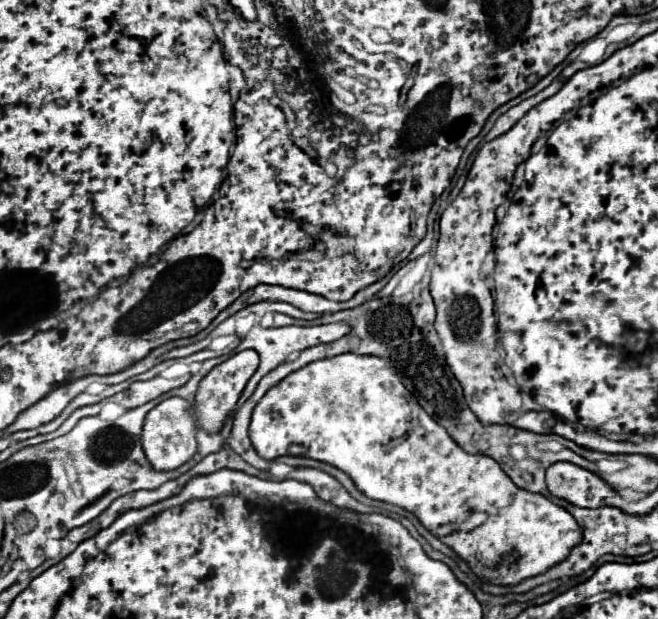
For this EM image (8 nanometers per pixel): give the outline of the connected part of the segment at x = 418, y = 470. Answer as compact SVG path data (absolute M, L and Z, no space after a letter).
M347 352L347 354L333 356L333 358L315 360L315 362L307 364L307 366L303 366L303 368L291 372L291 374L285 376L279 384L275 384L275 386L259 400L259 404L255 406L253 416L251 416L251 424L249 424L249 438L251 438L251 442L253 442L255 450L257 450L257 454L259 454L261 458L265 458L265 460L273 460L273 458L279 458L279 456L285 456L285 454L297 454L297 456L307 456L307 458L313 458L313 460L321 460L321 462L325 462L325 464L331 464L331 466L343 470L343 472L355 482L357 490L361 490L367 498L383 500L383 502L401 506L401 508L405 508L407 512L413 512L413 514L419 518L419 522L421 522L429 532L433 532L433 534L437 534L437 528L443 526L443 524L463 522L473 510L483 510L483 512L487 514L487 520L485 520L485 524L481 524L479 528L475 528L475 530L471 530L471 532L461 532L461 530L459 530L459 532L453 532L453 534L449 534L449 536L439 536L439 540L441 540L443 544L447 544L449 548L453 548L453 552L455 552L459 558L463 558L463 560L471 566L471 570L473 570L483 582L485 582L483 568L487 568L487 566L497 566L497 564L499 564L503 558L507 558L513 550L521 554L523 566L527 564L527 570L521 572L521 580L525 580L525 578L531 578L531 576L539 576L539 574L547 572L549 568L553 568L555 564L563 562L563 560L569 556L569 552L583 540L583 528L577 524L577 520L575 520L565 508L553 504L553 502L547 500L545 496L539 496L539 494L533 494L533 492L527 492L527 490L517 488L517 486L511 482L511 478L501 470L501 466L499 466L493 458L483 456L483 454L467 454L467 452L463 452L463 450L455 444L455 440L447 434L447 430L445 430L443 426L439 426L439 424L437 424L437 422L419 406L417 398L401 384L401 380L399 380L395 368L389 366L389 360L387 360L387 358L379 358L379 356L359 356L359 354Z

